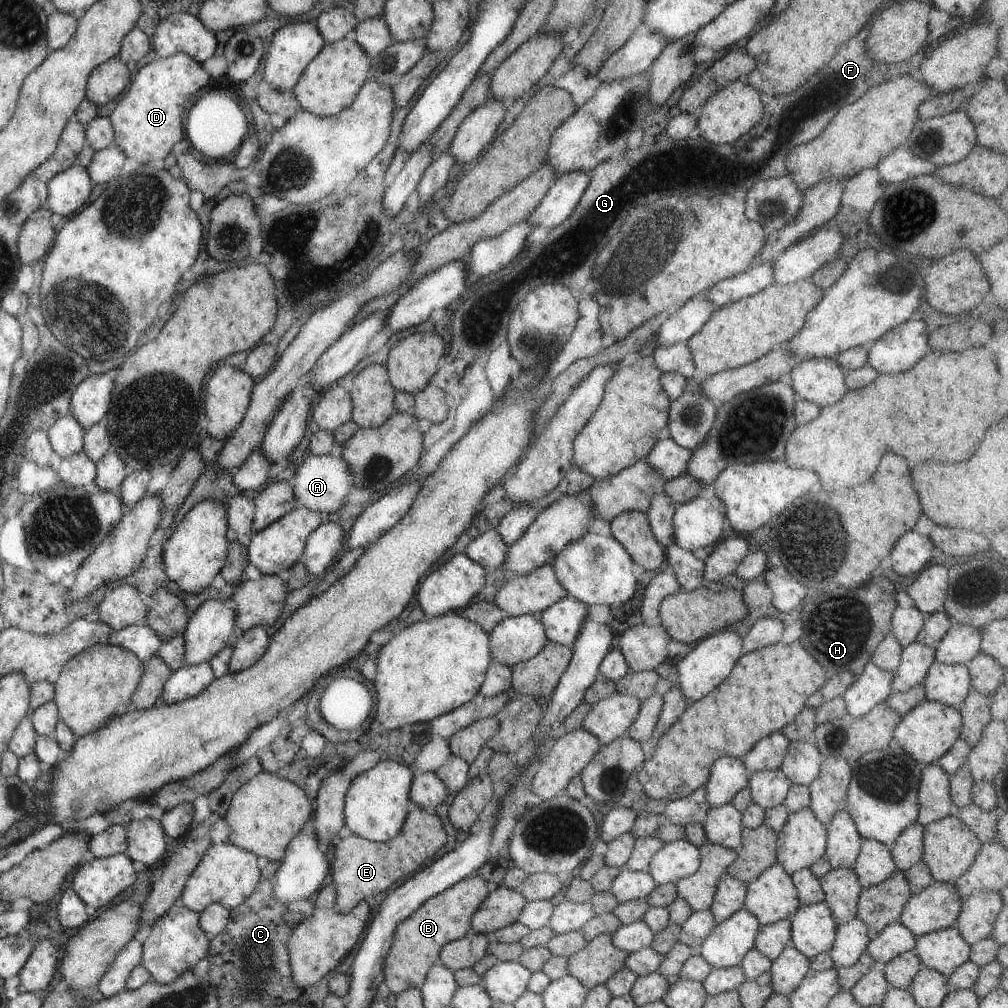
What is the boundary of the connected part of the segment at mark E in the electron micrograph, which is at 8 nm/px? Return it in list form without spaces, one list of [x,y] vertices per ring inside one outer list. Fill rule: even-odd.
[[[421,807],[409,811],[402,822],[402,827],[393,838],[385,842],[370,841],[357,835],[349,834],[333,848],[333,862],[329,868],[336,897],[332,909],[346,913],[358,902],[370,901],[376,894],[385,892],[397,880],[411,876],[419,870],[446,841],[446,832],[435,813],[427,814]]]

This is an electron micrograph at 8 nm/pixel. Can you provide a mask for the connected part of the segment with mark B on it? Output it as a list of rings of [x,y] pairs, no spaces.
[[[471,873],[453,886],[428,898],[415,912],[399,922],[391,937],[391,946],[383,965],[385,986],[392,997],[405,989],[421,986],[427,971],[438,962],[441,947],[460,939],[469,931],[469,919],[487,895],[486,880]]]

